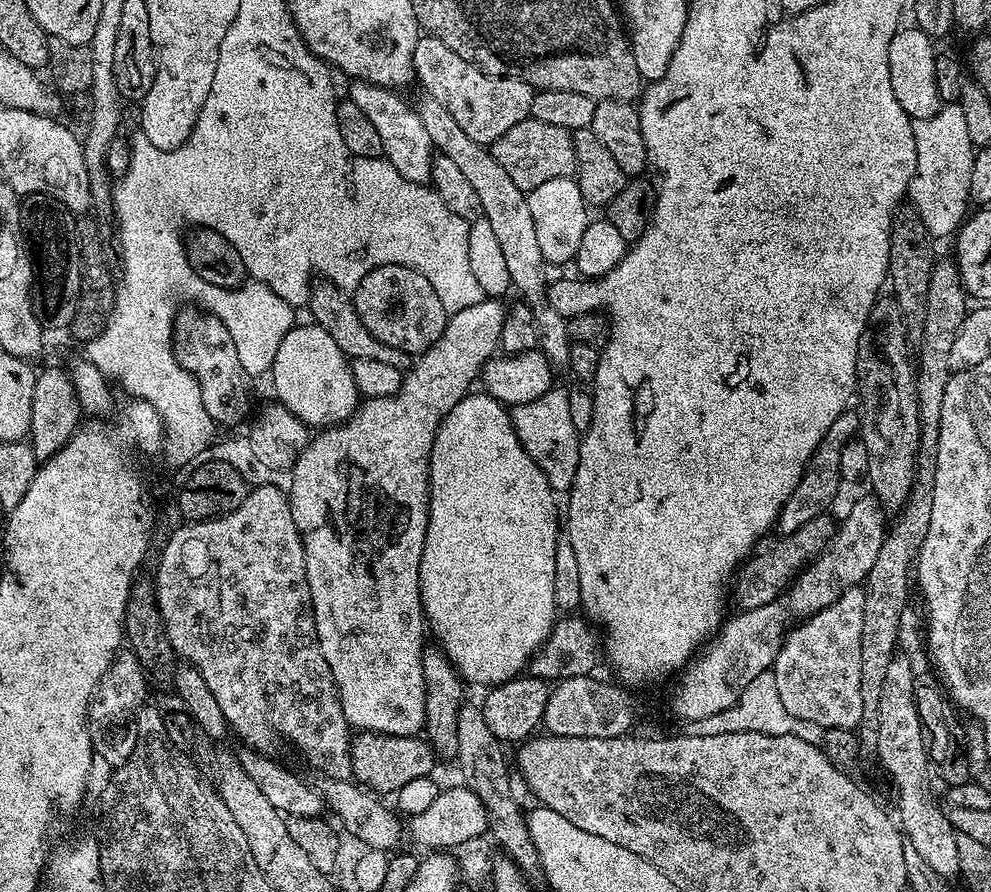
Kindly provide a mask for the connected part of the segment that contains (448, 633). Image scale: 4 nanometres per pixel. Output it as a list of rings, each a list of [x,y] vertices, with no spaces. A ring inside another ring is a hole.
[[[489,394],[463,396],[440,421],[440,429],[436,432],[432,456],[428,459],[428,529],[422,550],[420,563],[420,607],[424,610],[427,627],[437,636],[439,647],[448,661],[456,668],[461,677],[469,685],[488,684],[495,686],[505,684],[507,680],[514,680],[529,667],[530,661],[539,652],[541,646],[548,641],[553,625],[558,619],[558,609],[554,600],[554,550],[556,537],[561,535],[562,524],[556,521],[557,497],[548,485],[548,480],[542,470],[526,454],[522,442],[512,425],[509,411],[499,400]]]

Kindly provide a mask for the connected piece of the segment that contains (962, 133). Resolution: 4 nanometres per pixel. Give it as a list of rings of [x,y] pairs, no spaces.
[[[945,103],[933,117],[915,121],[912,129],[916,169],[914,178],[908,183],[907,199],[912,200],[911,207],[929,237],[951,237],[966,219],[972,194],[970,178],[974,146],[966,130],[966,117],[962,115],[959,103]]]

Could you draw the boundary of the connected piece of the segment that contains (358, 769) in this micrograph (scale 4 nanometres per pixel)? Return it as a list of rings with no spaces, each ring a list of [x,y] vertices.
[[[361,731],[351,737],[350,751],[352,776],[373,793],[376,791],[396,794],[414,779],[431,777],[434,772],[432,767],[438,764],[438,757],[428,745],[427,739],[416,736],[382,736],[375,732]]]

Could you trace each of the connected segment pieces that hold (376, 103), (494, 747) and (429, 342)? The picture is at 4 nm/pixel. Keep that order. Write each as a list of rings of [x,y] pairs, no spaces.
[[[356,80],[353,85],[346,92],[347,99],[353,100],[358,110],[362,110],[362,114],[366,114],[370,122],[374,122],[374,130],[378,130],[378,135],[382,137],[383,159],[394,166],[394,170],[398,170],[402,178],[415,184],[427,185],[432,179],[434,149],[417,109],[412,104],[408,105],[400,97],[403,95],[399,91],[370,84],[366,80]]]
[[[463,703],[459,710],[458,754],[456,764],[465,780],[465,787],[474,790],[488,812],[489,835],[503,846],[501,848],[524,874],[537,873],[540,867],[538,852],[530,842],[525,813],[521,812],[514,794],[506,758],[502,752],[503,743],[491,733],[486,725],[483,709],[479,705]]]
[[[402,264],[382,265],[366,274],[354,289],[354,305],[356,312],[362,318],[362,326],[366,326],[366,330],[370,330],[370,334],[379,344],[396,348],[405,354],[411,354],[411,352],[419,354],[432,348],[434,342],[438,342],[438,338],[444,336],[450,317],[449,312],[442,306],[434,286],[430,286],[430,282],[426,282],[422,273],[415,272],[414,269]]]

